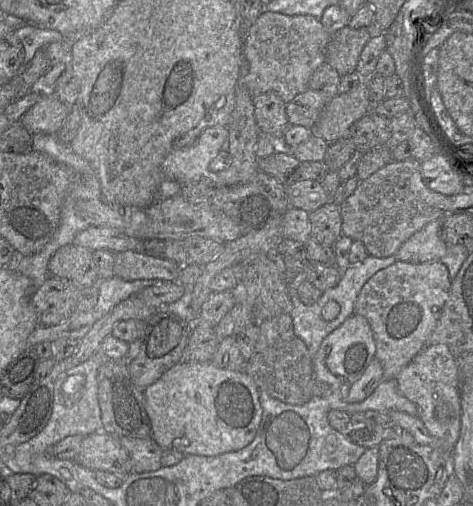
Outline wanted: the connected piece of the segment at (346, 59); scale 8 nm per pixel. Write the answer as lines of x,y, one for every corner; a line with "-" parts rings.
343,27
331,36
326,49
326,64
341,76
355,72
360,54
372,35
373,28

